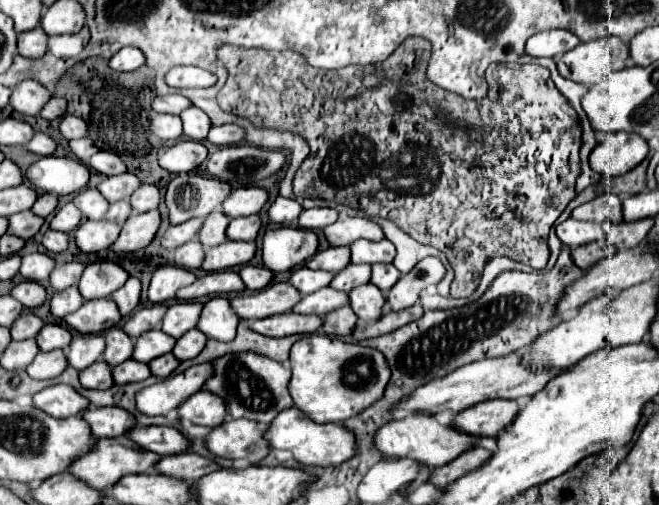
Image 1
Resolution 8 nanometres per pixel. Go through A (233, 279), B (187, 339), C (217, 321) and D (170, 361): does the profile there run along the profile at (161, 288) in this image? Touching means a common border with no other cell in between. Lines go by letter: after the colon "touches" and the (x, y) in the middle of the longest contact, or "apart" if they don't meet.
A: touches (183, 287)
B: apart
C: apart
D: apart

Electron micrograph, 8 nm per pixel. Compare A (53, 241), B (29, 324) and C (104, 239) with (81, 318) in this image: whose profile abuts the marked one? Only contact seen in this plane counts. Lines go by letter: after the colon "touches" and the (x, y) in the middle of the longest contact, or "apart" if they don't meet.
A: apart
B: apart
C: apart

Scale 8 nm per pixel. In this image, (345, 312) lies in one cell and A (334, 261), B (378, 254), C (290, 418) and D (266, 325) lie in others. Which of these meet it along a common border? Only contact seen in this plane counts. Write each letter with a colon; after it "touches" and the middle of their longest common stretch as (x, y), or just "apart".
A: apart
B: apart
C: apart
D: touches (322, 324)

